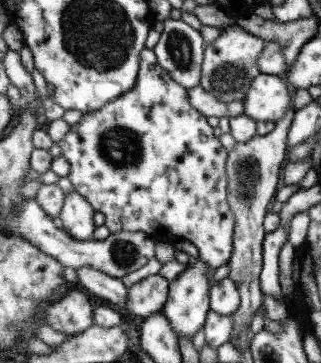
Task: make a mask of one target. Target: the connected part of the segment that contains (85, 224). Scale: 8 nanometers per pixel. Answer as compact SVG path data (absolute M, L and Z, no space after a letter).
M76 191L67 193L60 214L64 223L63 229L78 240L95 238L98 227L94 222L94 214L96 209L85 196Z

